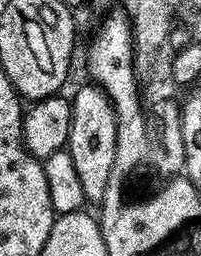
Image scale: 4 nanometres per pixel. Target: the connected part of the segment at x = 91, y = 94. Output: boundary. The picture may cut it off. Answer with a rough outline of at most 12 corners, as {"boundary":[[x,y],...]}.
{"boundary":[[87,84],[71,95],[66,147],[89,203],[110,184],[116,113]]}

